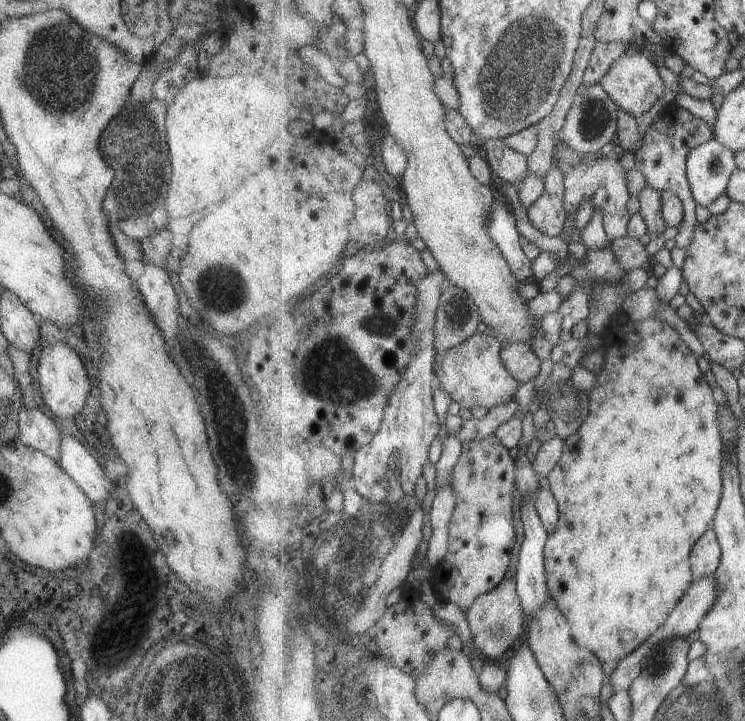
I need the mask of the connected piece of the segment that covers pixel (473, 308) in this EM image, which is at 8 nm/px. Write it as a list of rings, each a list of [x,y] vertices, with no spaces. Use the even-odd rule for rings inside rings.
[[[448,283],[442,292],[436,312],[435,372],[446,357],[446,352],[477,333],[477,326],[481,322],[475,299],[460,286]]]

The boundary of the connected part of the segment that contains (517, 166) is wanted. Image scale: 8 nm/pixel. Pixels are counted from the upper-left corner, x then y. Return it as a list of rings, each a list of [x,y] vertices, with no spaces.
[[[491,139],[482,143],[490,167],[505,183],[516,186],[516,183],[522,183],[531,174],[527,156],[513,150],[504,139]]]

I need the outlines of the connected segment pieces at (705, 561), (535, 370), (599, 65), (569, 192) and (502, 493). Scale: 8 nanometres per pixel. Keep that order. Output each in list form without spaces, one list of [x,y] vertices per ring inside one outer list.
[[[710,529],[700,538],[692,550],[692,571],[695,581],[711,576],[720,567],[723,548],[716,529]]]
[[[503,341],[502,359],[509,372],[520,382],[531,382],[541,372],[541,360],[533,352],[531,343],[509,343]]]
[[[596,41],[583,75],[584,86],[590,87],[599,84],[611,70],[613,63],[627,52],[628,47],[626,43]]]
[[[563,142],[556,148],[553,158],[556,158],[556,165],[564,173],[566,213],[574,216],[575,212],[579,212],[580,202],[591,201],[593,210],[597,208],[605,214],[604,227],[609,238],[614,241],[628,236],[628,223],[632,216],[627,210],[629,199],[632,197],[628,187],[628,172],[616,157],[595,159],[597,154],[598,152],[580,154],[577,149]]]
[[[495,435],[481,441],[463,442],[463,452],[455,465],[452,476],[452,488],[457,497],[457,506],[450,524],[450,547],[448,555],[441,563],[446,572],[439,572],[439,594],[446,602],[453,602],[464,613],[473,606],[481,595],[497,588],[509,570],[511,556],[517,544],[517,528],[513,518],[513,496],[519,489],[516,482],[516,459]]]

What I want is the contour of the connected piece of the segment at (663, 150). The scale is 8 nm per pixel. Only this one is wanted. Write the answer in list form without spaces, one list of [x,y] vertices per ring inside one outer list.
[[[676,102],[670,103],[659,116],[655,125],[645,132],[644,147],[636,154],[637,166],[645,174],[647,182],[654,189],[674,192],[682,201],[686,214],[676,234],[678,248],[687,250],[692,246],[694,233],[699,224],[697,218],[698,202],[695,200],[692,184],[688,179],[688,156],[694,149],[715,139],[716,131],[712,124],[702,119],[696,110],[683,108]]]

